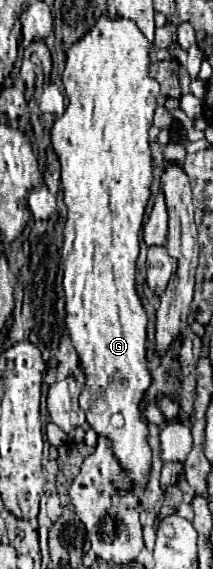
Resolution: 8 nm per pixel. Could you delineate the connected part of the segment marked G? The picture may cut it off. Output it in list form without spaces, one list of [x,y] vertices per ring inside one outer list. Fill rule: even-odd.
[[[101,16],[95,24],[95,28],[91,32],[87,32],[77,44],[73,44],[67,50],[67,64],[65,64],[65,72],[63,72],[63,86],[65,86],[65,94],[69,98],[69,106],[65,108],[65,114],[59,116],[51,128],[51,144],[53,150],[61,162],[61,188],[65,194],[65,206],[69,210],[65,228],[63,228],[63,248],[61,248],[61,256],[63,256],[63,290],[65,290],[65,310],[67,310],[67,330],[69,330],[69,338],[73,342],[73,348],[79,356],[81,368],[85,372],[85,384],[79,396],[79,406],[87,416],[89,426],[95,430],[95,434],[99,436],[107,436],[113,442],[113,454],[117,456],[117,462],[121,464],[121,470],[127,474],[131,486],[129,488],[117,488],[119,494],[127,494],[127,492],[137,492],[137,490],[145,490],[147,482],[149,482],[149,474],[151,474],[151,446],[149,446],[149,428],[145,422],[145,416],[141,412],[141,402],[151,386],[151,370],[147,368],[147,314],[145,308],[141,304],[141,298],[137,296],[135,290],[135,262],[139,256],[139,232],[141,232],[141,224],[143,224],[143,216],[145,216],[145,206],[149,202],[151,196],[151,182],[153,182],[153,174],[151,174],[151,150],[149,150],[149,136],[147,130],[153,124],[153,112],[157,106],[157,96],[159,96],[159,84],[149,76],[149,42],[147,38],[137,30],[133,20],[125,20],[125,18],[115,18],[111,20],[109,16]]]

